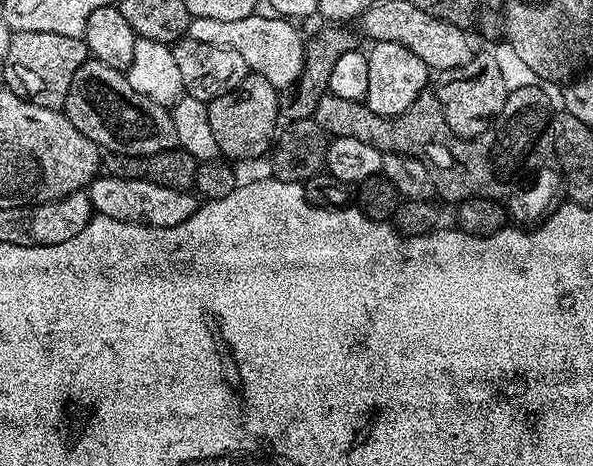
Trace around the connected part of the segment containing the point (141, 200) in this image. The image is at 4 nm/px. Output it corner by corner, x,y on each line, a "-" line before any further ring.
109,175
95,177
88,186
88,196
97,216
152,227
174,227
191,217
200,204
199,198
185,189
164,187
148,179
120,179

